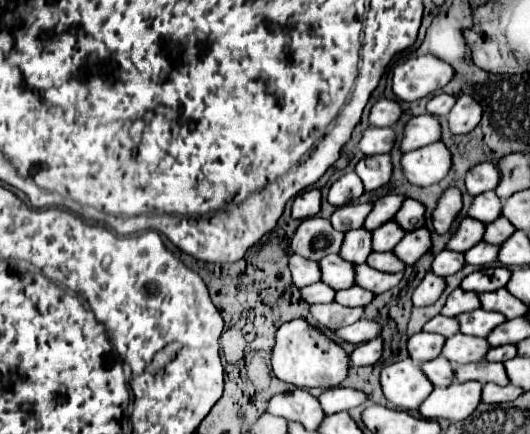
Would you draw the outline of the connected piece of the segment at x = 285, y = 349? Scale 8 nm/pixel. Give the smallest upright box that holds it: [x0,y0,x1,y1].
[271,319,351,389]

